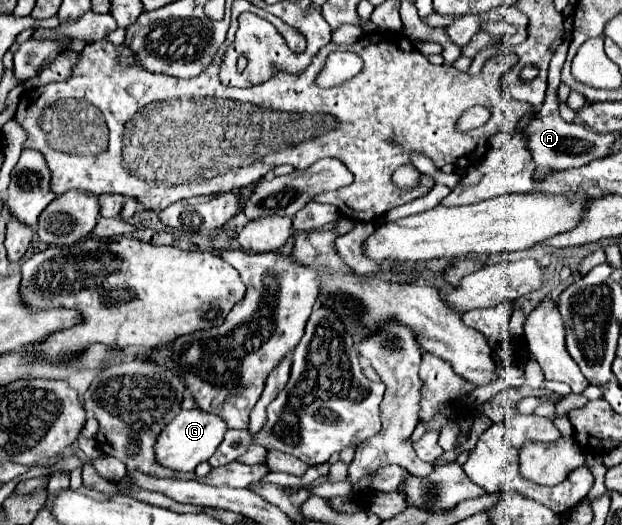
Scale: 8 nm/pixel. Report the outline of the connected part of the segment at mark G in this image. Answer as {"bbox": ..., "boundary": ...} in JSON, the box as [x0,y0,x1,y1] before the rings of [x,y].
{"bbox":[154,411,228,473],"boundary":[[[180,411],[166,427],[164,431],[158,435],[156,443],[154,443],[154,455],[156,461],[172,471],[180,471],[180,473],[192,473],[196,469],[198,463],[206,461],[212,457],[214,449],[222,443],[224,433],[228,431],[226,423],[212,413],[206,411]]]}

